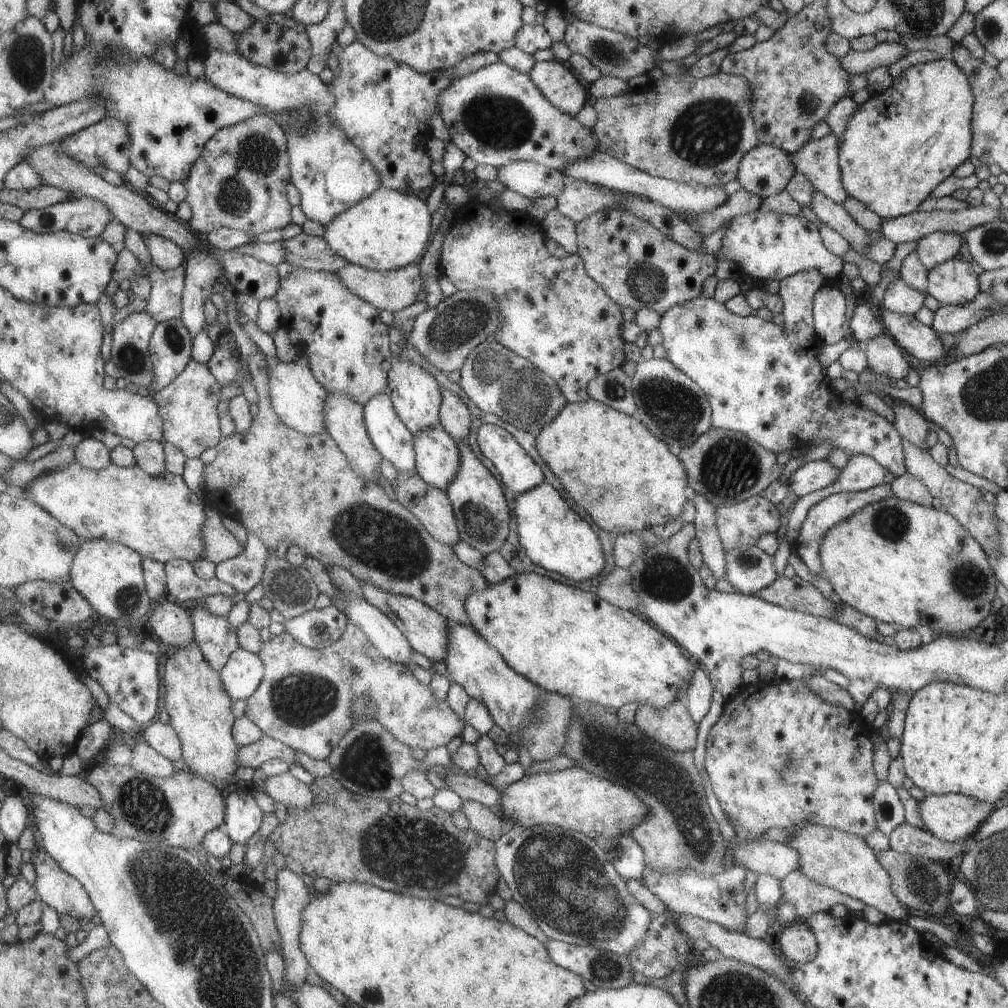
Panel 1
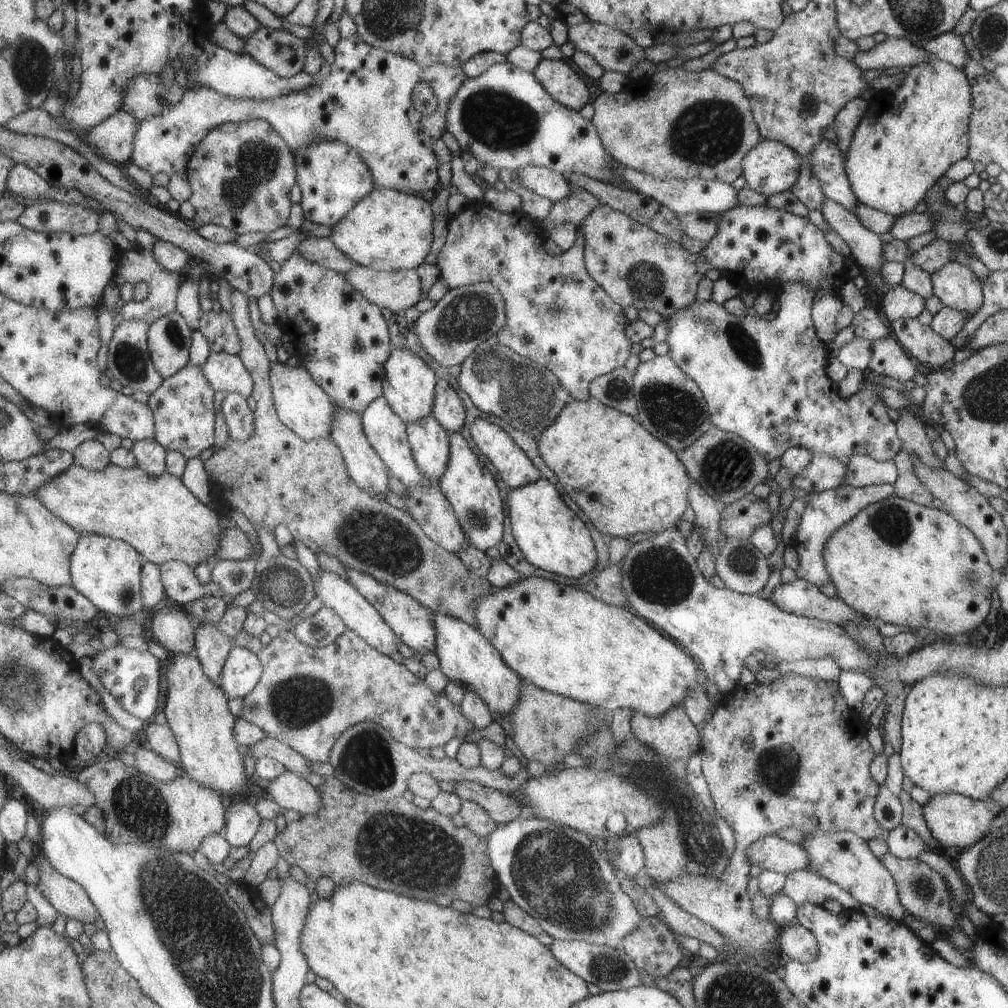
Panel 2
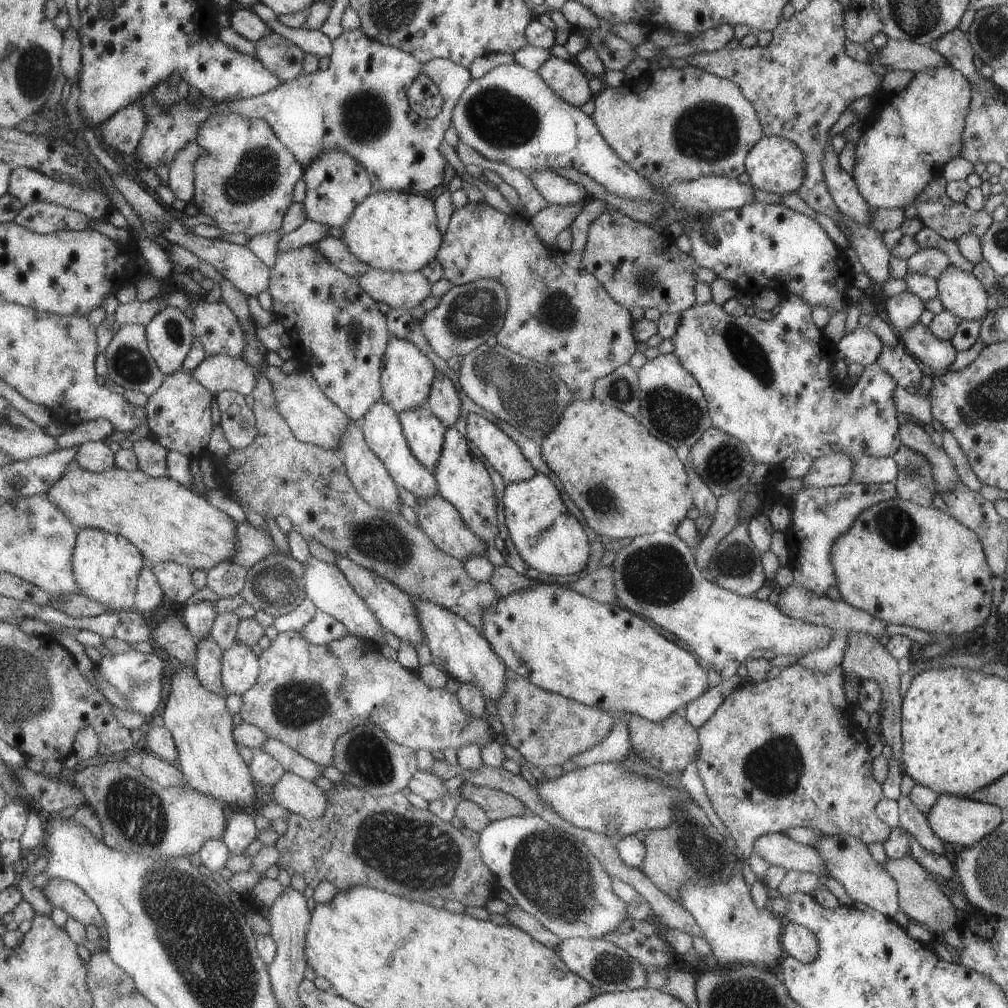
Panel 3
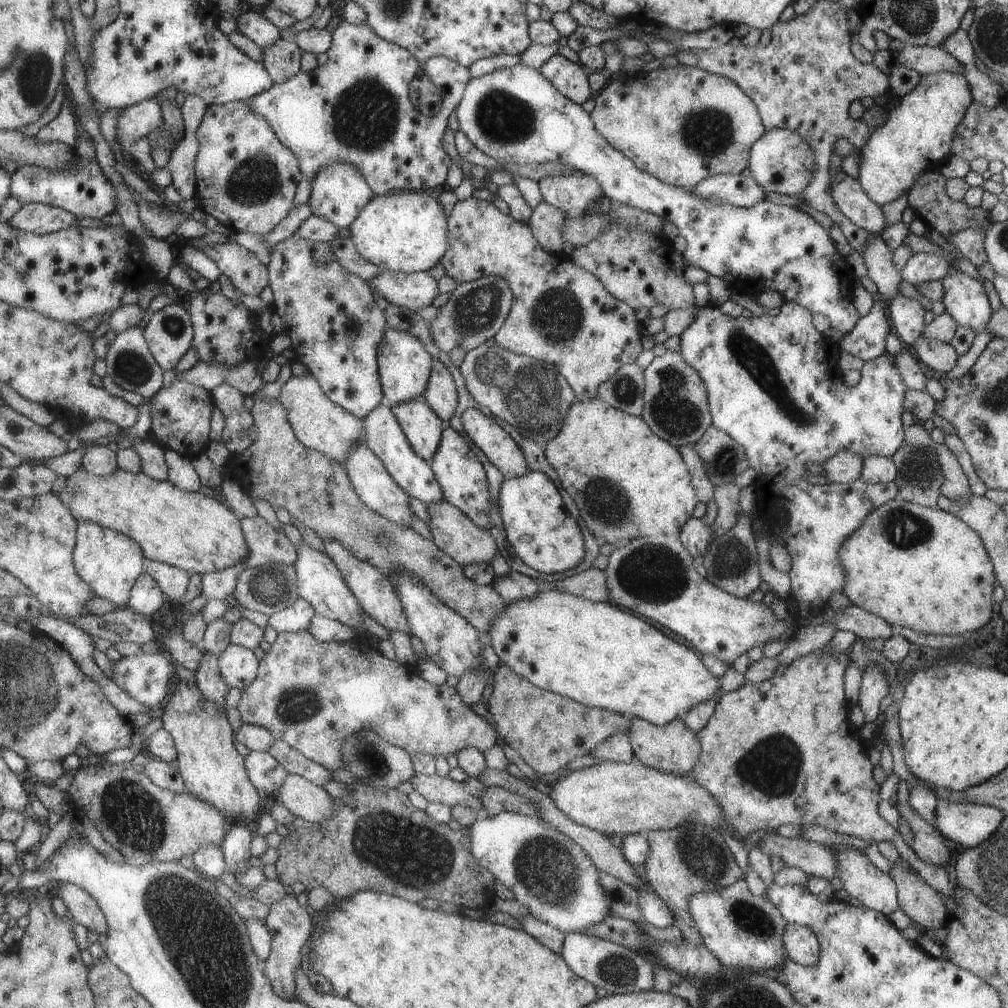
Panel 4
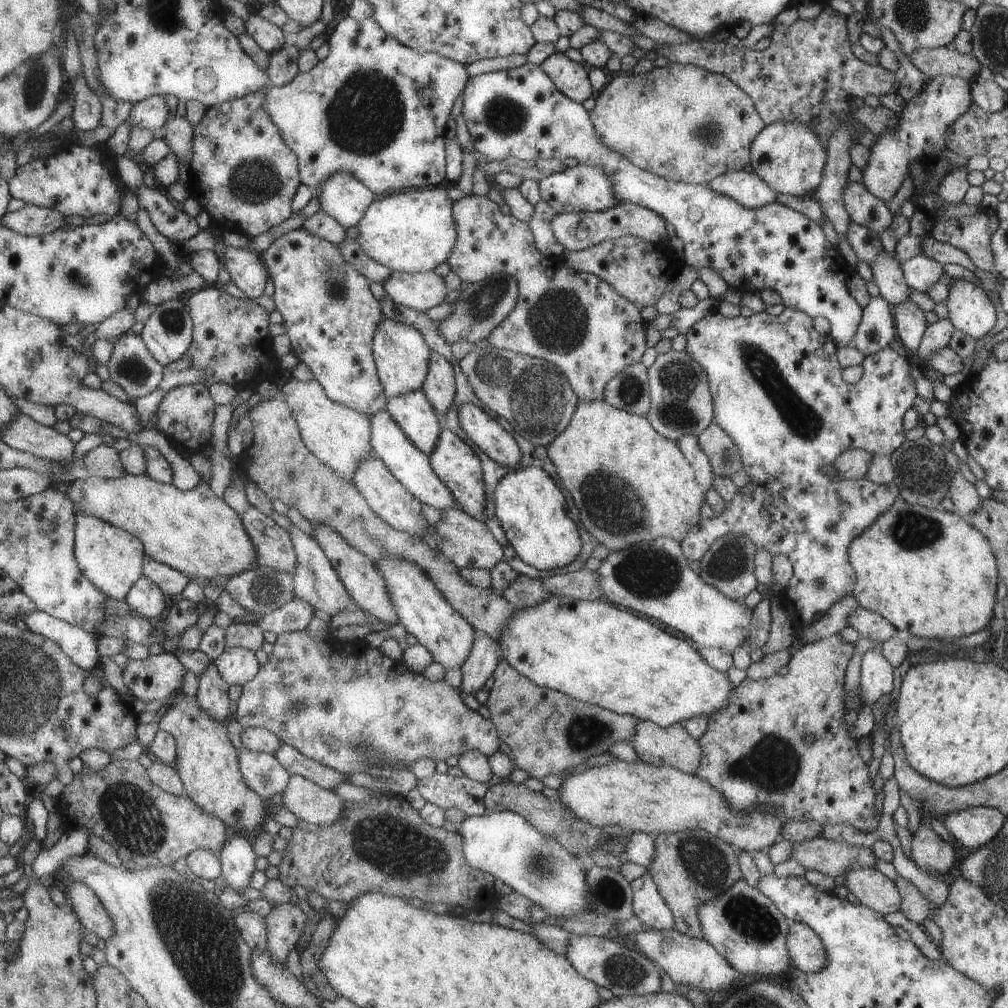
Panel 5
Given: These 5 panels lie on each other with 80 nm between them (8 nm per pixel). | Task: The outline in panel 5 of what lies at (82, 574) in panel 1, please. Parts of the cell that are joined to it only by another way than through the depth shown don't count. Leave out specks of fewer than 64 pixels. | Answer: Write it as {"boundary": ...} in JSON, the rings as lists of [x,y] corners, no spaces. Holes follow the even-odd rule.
{"boundary":[[[78,514],[76,557],[85,576],[108,597],[125,601],[134,584],[144,575],[147,554],[138,536],[88,514]]]}

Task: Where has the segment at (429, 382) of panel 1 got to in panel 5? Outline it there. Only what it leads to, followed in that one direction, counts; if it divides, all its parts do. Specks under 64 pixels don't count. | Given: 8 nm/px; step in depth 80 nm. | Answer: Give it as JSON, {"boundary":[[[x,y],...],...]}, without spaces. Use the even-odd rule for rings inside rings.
{"boundary":[[[382,318],[372,336],[371,348],[376,373],[387,399],[420,390],[428,371],[430,348],[417,330]]]}

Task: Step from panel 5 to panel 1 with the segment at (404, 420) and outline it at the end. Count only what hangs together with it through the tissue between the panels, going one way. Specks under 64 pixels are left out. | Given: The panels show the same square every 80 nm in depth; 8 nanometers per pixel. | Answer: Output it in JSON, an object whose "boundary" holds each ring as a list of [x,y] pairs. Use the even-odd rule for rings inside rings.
{"boundary":[[[441,426],[413,435],[414,470],[423,482],[444,493],[459,468],[460,452],[456,442]]]}

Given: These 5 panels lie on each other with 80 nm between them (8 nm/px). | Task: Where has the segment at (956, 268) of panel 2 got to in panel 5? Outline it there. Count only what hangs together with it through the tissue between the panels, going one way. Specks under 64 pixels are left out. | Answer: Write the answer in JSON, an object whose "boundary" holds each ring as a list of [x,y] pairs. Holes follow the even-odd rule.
{"boundary":[[[953,279],[953,283],[948,285],[944,304],[954,328],[968,334],[974,341],[987,334],[995,322],[993,303],[973,282]]]}

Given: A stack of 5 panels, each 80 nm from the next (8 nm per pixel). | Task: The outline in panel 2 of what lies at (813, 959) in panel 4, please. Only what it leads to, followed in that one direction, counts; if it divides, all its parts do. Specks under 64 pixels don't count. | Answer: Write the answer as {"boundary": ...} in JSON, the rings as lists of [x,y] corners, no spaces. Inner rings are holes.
{"boundary":[[[797,922],[781,928],[777,938],[785,959],[803,963],[815,960],[818,955],[818,943],[813,933]]]}

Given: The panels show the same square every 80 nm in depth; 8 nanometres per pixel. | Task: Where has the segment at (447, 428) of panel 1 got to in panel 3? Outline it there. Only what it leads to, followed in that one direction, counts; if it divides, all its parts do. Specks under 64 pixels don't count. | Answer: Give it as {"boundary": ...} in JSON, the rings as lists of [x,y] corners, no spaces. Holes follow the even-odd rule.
{"boundary":[[[437,370],[431,382],[426,406],[443,427],[453,427],[455,420],[459,418],[459,396],[451,380]]]}

